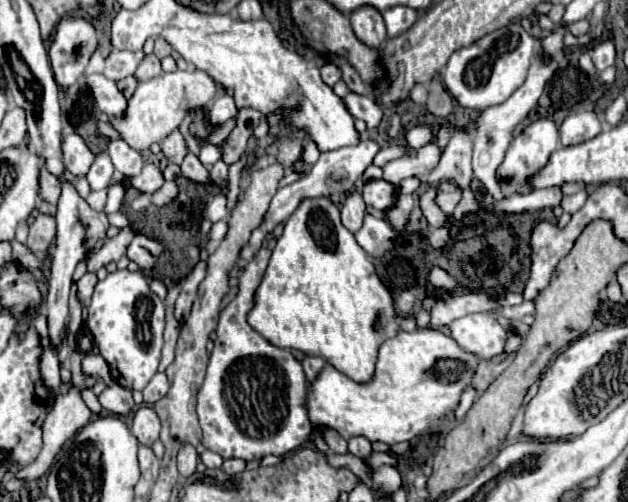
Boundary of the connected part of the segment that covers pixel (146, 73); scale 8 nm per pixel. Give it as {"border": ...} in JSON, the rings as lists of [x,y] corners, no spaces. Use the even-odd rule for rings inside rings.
{"border":[[[147,55],[147,57],[141,61],[141,65],[137,67],[135,77],[137,77],[137,81],[149,81],[149,79],[153,79],[153,77],[159,77],[161,73],[163,73],[163,71],[161,71],[161,63],[159,63],[157,55]]]}

